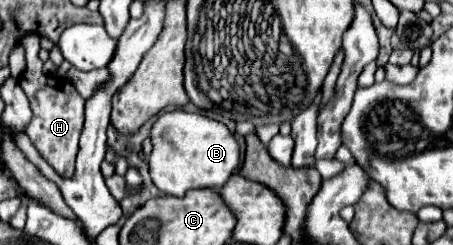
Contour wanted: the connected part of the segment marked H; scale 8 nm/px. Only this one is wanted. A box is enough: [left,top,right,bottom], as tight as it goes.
[20,34,84,176]

